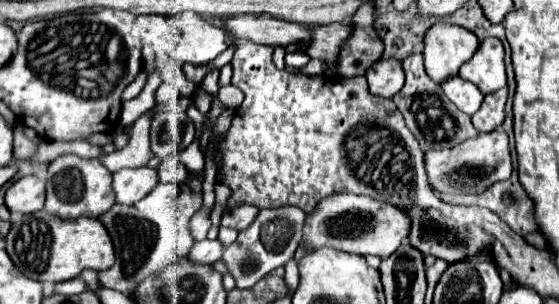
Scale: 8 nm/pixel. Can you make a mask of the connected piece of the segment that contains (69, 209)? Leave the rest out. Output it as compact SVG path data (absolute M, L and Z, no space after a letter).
M60 155L48 165L46 173L46 211L58 215L62 219L76 219L76 217L100 217L116 203L114 189L112 189L112 173L98 161L98 159L84 159L78 155Z

